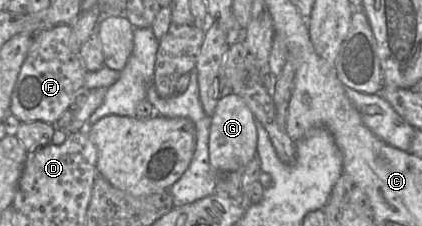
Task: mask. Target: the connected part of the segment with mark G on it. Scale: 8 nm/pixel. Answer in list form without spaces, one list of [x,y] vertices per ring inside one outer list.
[[[237,94],[223,96],[211,116],[209,136],[210,165],[216,174],[243,171],[257,154],[258,133],[255,117]]]

